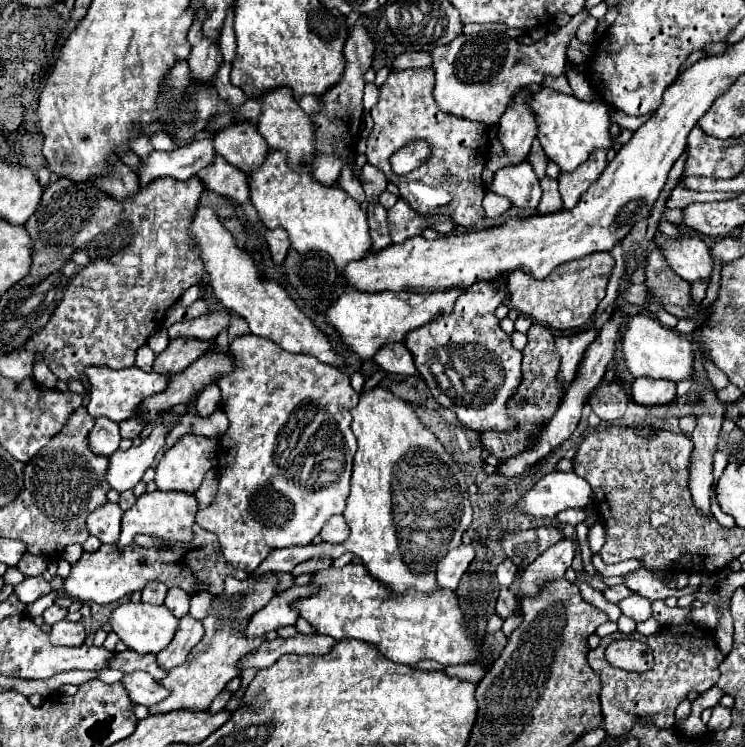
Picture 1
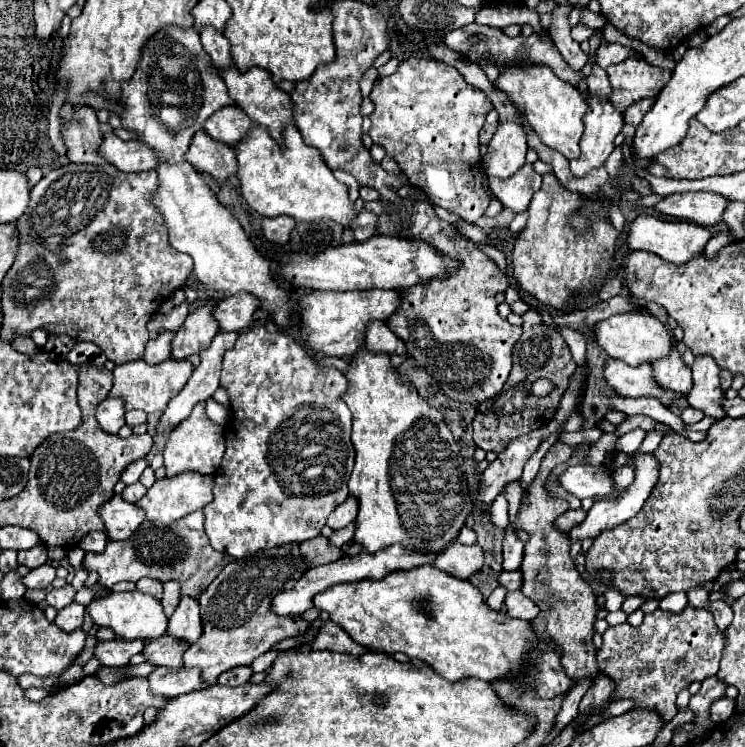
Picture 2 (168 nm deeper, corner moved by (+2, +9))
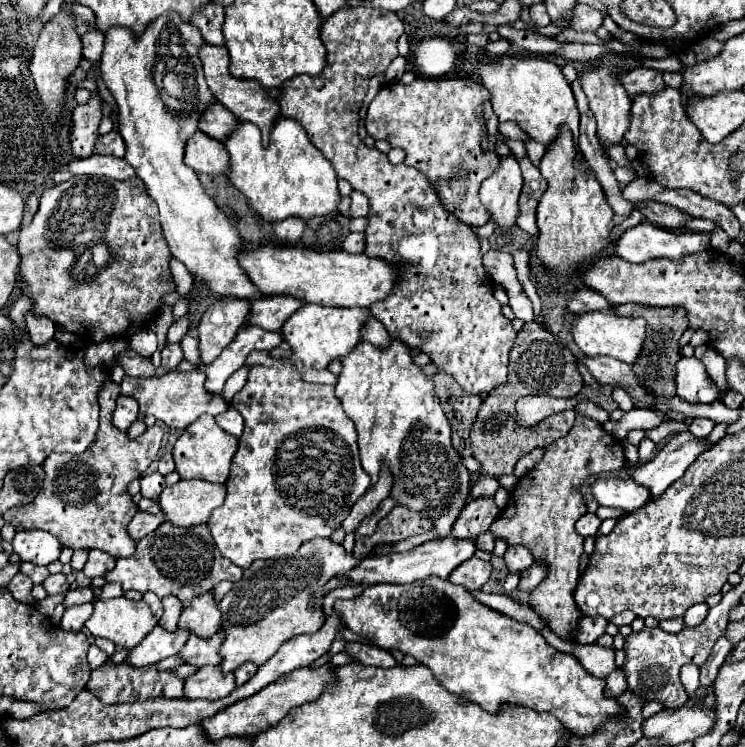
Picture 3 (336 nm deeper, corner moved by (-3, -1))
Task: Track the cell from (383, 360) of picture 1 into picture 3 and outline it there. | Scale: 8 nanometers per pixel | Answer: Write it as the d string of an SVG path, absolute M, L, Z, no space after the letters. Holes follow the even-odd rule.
M375 317L367 319L367 323L363 325L363 331L361 331L361 337L363 337L363 341L373 343L375 347L387 347L387 343L389 343L389 333L387 333L387 329L385 329L383 323L377 321Z

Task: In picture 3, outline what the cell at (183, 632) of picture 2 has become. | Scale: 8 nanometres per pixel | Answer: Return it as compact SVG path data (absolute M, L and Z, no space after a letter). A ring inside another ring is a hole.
M203 593L191 601L189 607L183 609L179 619L179 629L189 629L199 637L211 637L221 627L223 613L213 597L213 593Z

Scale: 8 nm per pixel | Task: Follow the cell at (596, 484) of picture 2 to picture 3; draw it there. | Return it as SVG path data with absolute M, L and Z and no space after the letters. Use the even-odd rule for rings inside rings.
M599 479L593 487L591 493L599 501L599 505L607 507L619 507L625 513L631 513L645 503L649 503L651 495L647 493L647 487L635 483L633 479Z

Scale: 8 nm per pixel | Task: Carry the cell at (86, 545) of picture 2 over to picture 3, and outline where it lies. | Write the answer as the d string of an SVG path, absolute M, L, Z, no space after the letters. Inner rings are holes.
M91 549L89 551L89 559L83 567L83 573L93 579L93 577L103 577L107 571L111 571L111 567L115 567L115 559L111 559L111 555L99 551L99 549Z

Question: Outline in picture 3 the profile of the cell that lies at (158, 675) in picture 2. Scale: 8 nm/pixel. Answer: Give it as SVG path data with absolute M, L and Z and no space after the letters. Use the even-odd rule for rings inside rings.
M219 665L201 667L195 675L185 679L185 699L217 701L235 689L235 675L223 675Z

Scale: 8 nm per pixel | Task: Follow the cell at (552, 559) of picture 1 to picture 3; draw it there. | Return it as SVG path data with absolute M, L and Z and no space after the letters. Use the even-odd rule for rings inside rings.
M689 431L677 433L655 455L653 461L645 465L627 463L627 469L631 471L637 483L643 483L651 491L651 499L657 499L671 483L683 477L683 473L693 463L693 459L697 459L711 445L713 445L711 441L699 439Z

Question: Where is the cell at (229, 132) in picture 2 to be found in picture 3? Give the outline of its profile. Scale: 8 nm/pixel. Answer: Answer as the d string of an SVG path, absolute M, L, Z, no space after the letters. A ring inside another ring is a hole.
M213 101L207 105L207 109L203 111L201 119L199 119L199 129L203 133L207 133L209 137L213 139L219 139L223 141L231 131L233 127L237 125L237 119L235 115L231 115L231 111L227 111L221 103Z

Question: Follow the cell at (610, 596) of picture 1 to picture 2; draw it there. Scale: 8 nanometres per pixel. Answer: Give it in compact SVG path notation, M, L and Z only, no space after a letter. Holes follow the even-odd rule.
M608 585L606 591L604 591L604 597L606 597L606 603L604 607L608 611L618 611L622 607L622 601L624 601L624 593L616 587L616 585Z

